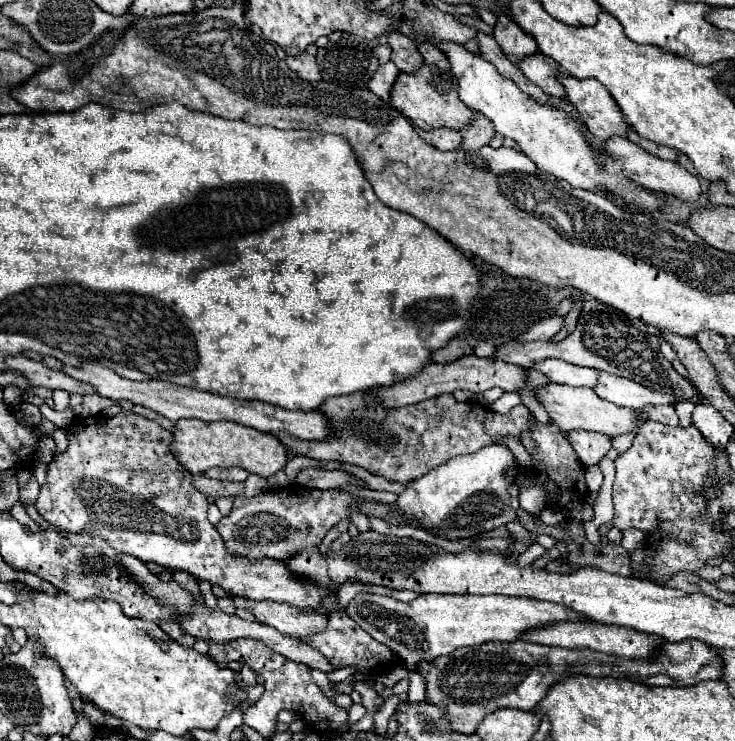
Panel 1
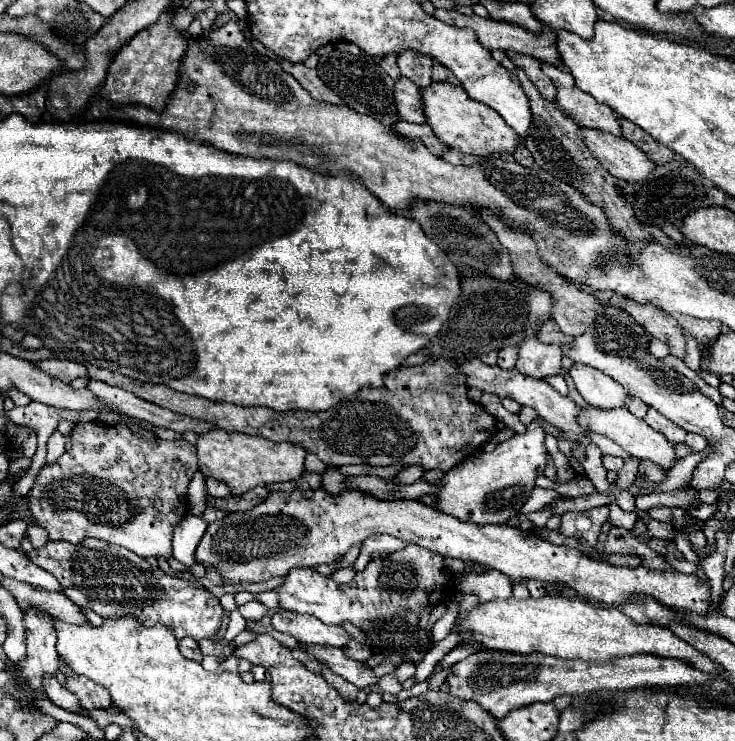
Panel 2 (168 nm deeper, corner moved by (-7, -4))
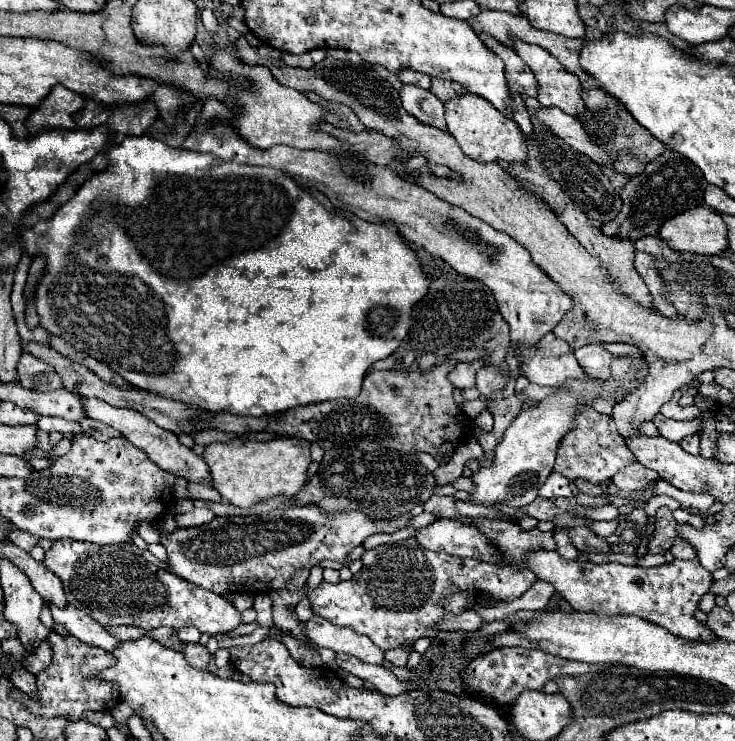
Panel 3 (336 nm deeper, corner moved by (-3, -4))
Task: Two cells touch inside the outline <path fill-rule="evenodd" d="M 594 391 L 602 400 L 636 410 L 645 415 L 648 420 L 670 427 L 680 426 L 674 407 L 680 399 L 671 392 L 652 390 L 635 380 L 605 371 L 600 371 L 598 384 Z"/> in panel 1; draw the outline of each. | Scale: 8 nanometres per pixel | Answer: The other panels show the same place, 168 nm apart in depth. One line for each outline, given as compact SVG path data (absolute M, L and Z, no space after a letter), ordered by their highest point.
M600 371L598 384L594 389L597 396L617 406L631 408L638 412L650 405L674 405L679 402L677 395L647 388L630 378L623 378L609 372Z
M650 405L641 408L639 412L645 415L648 420L657 421L670 427L680 426L674 405Z

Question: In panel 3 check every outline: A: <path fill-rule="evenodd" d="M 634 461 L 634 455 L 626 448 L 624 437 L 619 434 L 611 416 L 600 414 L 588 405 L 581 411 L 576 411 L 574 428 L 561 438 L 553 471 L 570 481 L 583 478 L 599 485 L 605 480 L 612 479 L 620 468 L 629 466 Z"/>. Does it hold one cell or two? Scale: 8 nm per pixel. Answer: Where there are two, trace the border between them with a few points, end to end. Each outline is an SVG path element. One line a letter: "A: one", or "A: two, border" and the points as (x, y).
A: one

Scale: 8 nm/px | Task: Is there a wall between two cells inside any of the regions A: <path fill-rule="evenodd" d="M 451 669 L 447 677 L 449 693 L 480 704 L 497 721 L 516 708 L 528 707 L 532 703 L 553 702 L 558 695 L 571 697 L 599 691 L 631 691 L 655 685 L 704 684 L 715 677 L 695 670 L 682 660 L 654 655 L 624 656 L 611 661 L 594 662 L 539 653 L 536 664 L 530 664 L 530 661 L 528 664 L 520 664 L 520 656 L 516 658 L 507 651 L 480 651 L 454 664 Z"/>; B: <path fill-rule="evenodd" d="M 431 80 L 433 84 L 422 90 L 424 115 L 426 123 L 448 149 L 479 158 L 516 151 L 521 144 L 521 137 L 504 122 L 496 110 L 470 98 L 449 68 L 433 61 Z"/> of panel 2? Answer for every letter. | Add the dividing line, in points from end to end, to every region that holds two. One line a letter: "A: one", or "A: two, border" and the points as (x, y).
A: one
B: two, border (433, 83), (436, 81), (449, 81), (460, 85)

